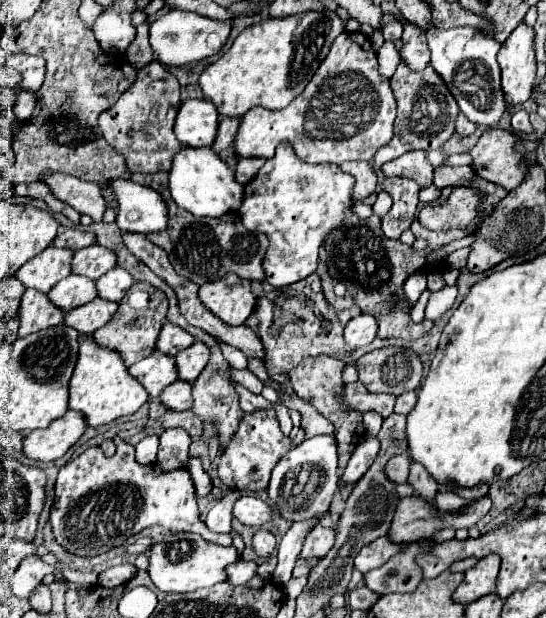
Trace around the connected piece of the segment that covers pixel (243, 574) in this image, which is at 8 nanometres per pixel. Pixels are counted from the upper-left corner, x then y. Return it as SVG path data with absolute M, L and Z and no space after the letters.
M246 560L234 562L234 564L230 564L230 568L226 568L226 582L234 584L234 586L246 584L254 576L256 568L258 566L254 562L246 562Z

